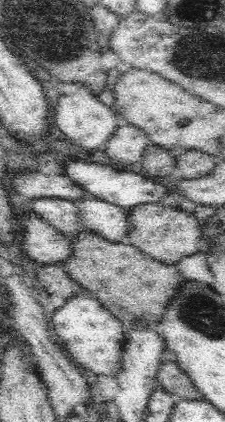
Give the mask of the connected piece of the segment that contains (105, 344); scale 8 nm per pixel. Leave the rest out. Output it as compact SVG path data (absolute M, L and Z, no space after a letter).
M81 289L77 295L69 297L59 308L55 308L49 318L49 330L53 339L63 346L63 350L73 361L89 373L97 375L115 375L119 369L119 358L124 342L123 327L115 316L111 315L97 299Z

